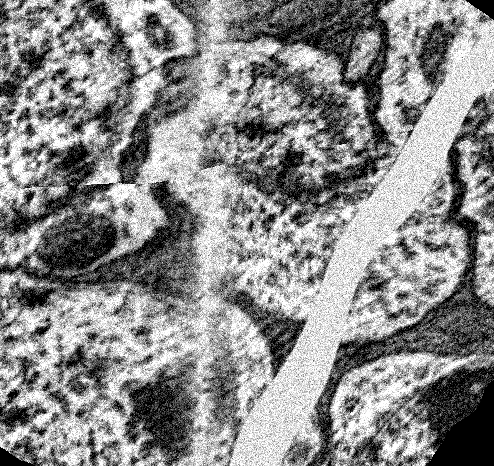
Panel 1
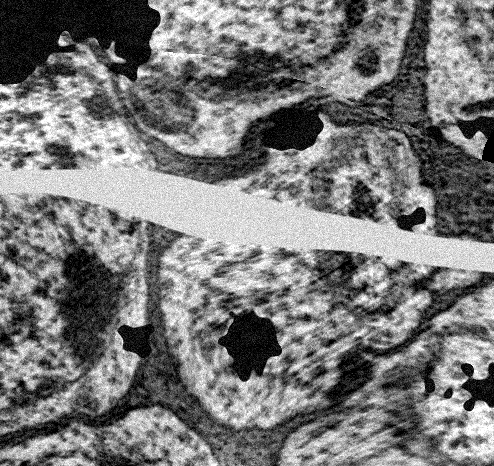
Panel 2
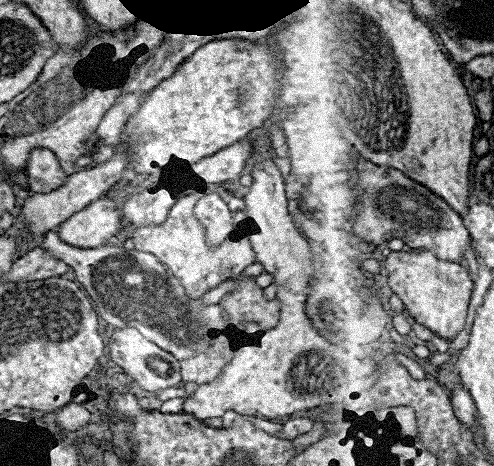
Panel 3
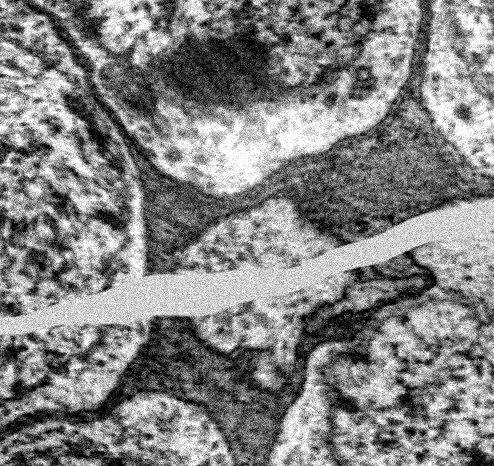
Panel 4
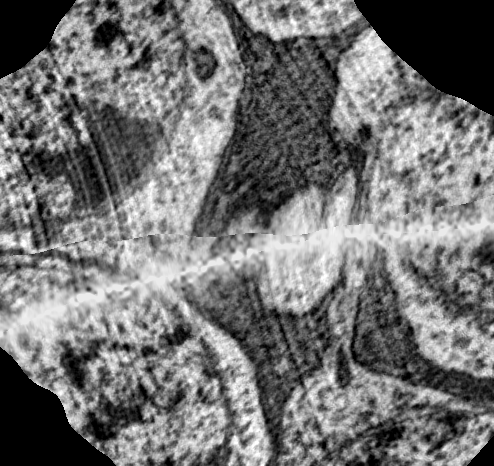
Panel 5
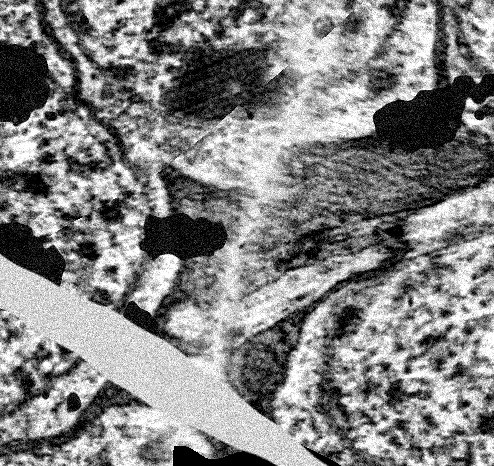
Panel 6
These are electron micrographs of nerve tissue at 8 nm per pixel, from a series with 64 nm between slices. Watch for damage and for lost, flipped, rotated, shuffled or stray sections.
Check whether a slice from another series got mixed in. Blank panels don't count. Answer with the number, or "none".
3

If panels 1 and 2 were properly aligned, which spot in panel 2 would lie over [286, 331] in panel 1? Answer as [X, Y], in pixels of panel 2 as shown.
[162, 364]

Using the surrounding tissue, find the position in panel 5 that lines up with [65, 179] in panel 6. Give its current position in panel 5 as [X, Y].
[110, 321]

